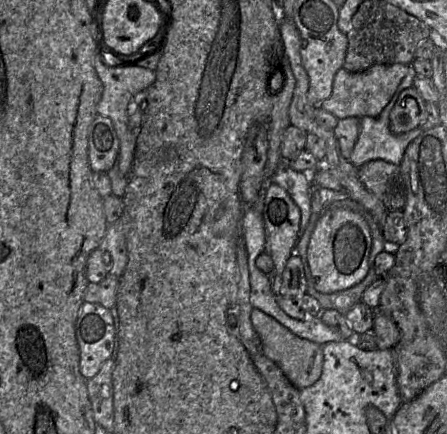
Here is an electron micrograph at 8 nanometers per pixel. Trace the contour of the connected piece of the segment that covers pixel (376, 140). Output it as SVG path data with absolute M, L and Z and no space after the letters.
M409 64L408 66L409 71L407 75L397 87L387 106L377 116L360 118L360 133L354 149L349 157L349 161L354 166L360 167L371 160L385 160L387 162L399 165L408 145L421 134L421 126L418 126L409 132L400 135L395 135L390 130L390 113L398 99L398 96L403 90L413 85L413 81L417 76L412 64Z

